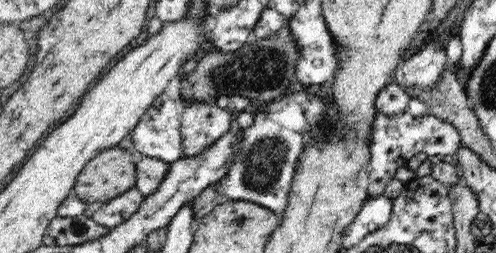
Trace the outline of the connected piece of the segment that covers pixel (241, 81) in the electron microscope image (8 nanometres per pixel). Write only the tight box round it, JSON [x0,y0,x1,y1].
[181,26,299,103]

